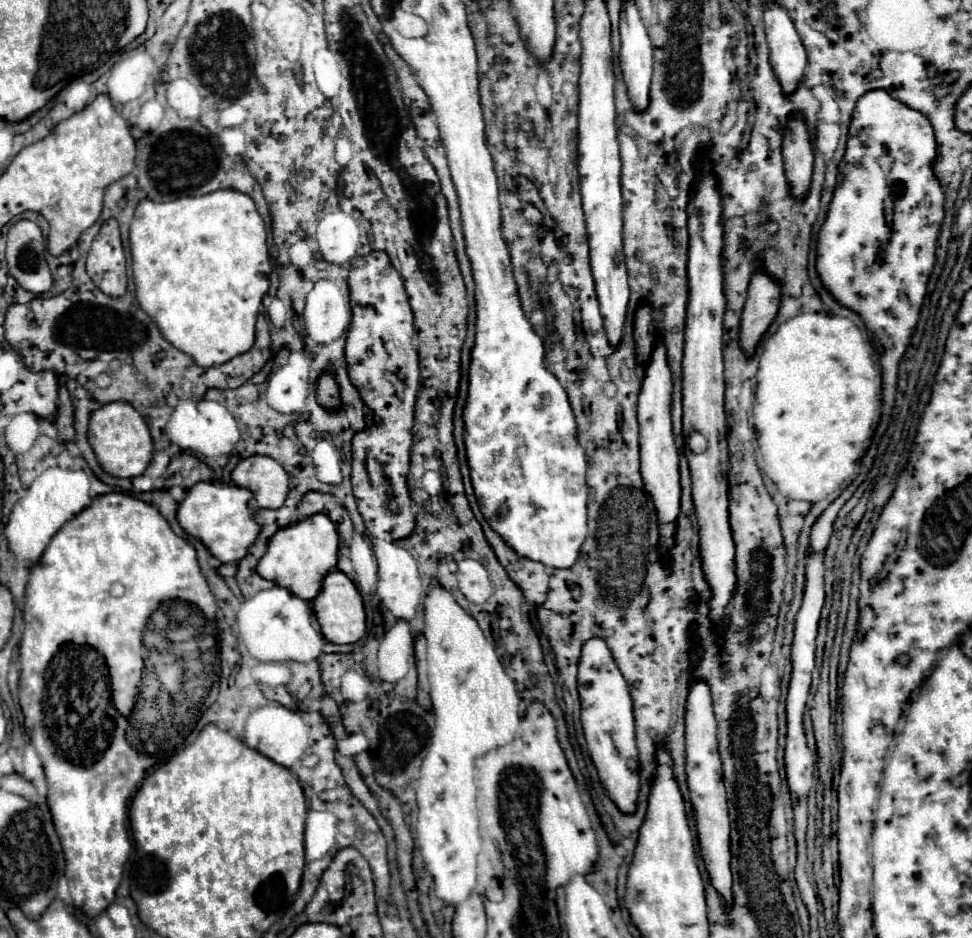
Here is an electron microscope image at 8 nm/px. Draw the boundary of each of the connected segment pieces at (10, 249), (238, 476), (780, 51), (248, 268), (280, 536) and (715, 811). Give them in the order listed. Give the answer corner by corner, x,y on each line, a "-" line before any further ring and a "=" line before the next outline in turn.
15,222
7,232
7,268
19,286
33,294
43,294
53,280
43,260
43,236
37,224
=
253,454
243,458
231,472
237,486
253,492
251,508
279,508
283,506
289,492
289,476
283,466
269,458
=
765,2
763,4
763,20
765,20
765,30
767,30
767,42
769,42
769,50
771,50
771,66
775,70
775,76
779,78
779,82
783,82
783,90
793,92
797,88
797,84
803,78
803,70
807,66
807,54
805,48
801,44
801,38
787,14
787,10
775,2
=
215,190
203,196
187,196
187,198
177,198
169,202
153,202
149,198
141,200
135,208
135,216
131,222
129,230
129,242
131,242
131,258
133,258
133,280
135,280
135,294
143,310
155,318
155,324
159,326
161,334
165,336
167,342
171,342
175,348
183,350
189,354
199,366
217,366
223,362
229,362
231,358
247,352
253,342
255,342
255,320
261,308
261,300
265,292
269,290
269,272
271,272
271,262
269,262
269,252
267,252
267,232
263,218
259,216
255,202
251,196
237,192
237,190
=
313,514
311,518
277,530
271,536
267,554
259,560
257,570
259,574
263,574
263,578
291,590
295,596
303,600
313,600
321,590
325,574
337,564
337,546
339,538
333,522
325,514
=
695,678
689,684
687,694
687,712
685,712
685,746
687,746
687,784
691,790
691,804
697,820
697,836
703,860
711,874
711,884
719,894
731,904
731,852
729,852
729,814
727,814
727,798
723,786
723,768
717,752
715,738
717,722
713,716
713,698
709,692
709,684
705,680

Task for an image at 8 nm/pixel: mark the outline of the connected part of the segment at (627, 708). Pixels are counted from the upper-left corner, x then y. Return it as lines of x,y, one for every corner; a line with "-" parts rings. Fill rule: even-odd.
591,638
583,644
579,660
579,698
581,698
581,724
587,740
591,760
599,772
601,784
605,786
609,798
625,812
635,810
637,792
639,792
639,774
631,766
637,762
635,746
635,726
633,726
633,702
629,686
617,668
611,650
603,638

